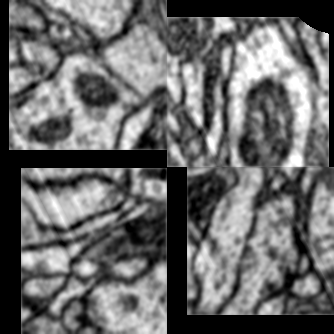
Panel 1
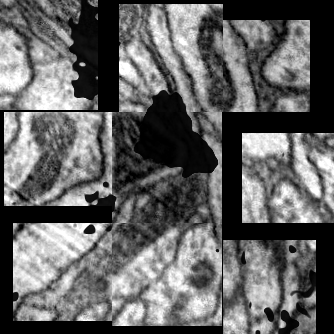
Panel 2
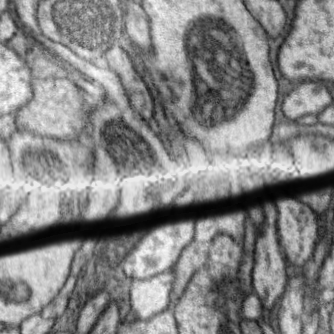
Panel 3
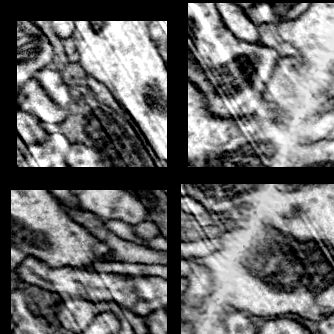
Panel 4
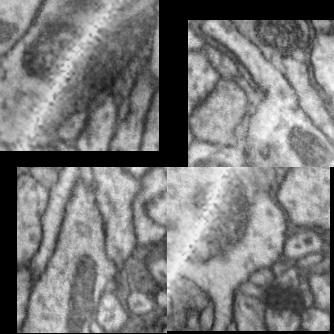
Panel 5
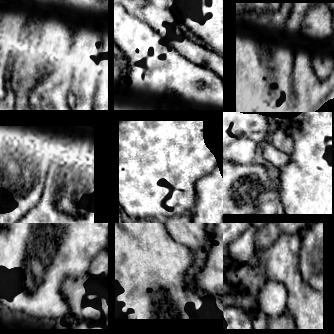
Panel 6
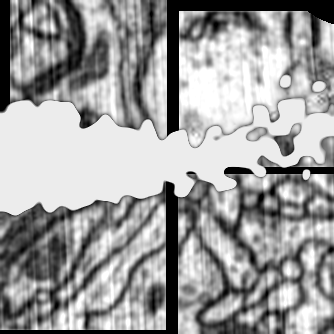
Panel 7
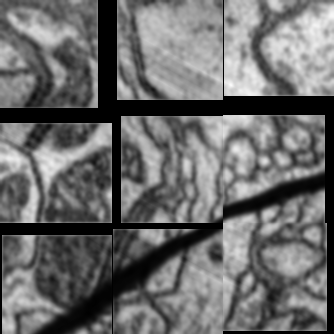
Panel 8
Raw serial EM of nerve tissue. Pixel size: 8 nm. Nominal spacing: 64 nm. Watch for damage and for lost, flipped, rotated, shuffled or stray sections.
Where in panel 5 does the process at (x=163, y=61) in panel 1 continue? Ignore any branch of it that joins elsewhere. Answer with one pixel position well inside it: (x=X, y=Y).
(x=214, y=121)

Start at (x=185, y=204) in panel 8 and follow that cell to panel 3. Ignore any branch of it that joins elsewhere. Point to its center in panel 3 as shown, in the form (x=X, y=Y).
(x=157, y=253)

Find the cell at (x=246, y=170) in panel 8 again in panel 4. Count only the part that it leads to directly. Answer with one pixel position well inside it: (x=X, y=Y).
(x=140, y=296)

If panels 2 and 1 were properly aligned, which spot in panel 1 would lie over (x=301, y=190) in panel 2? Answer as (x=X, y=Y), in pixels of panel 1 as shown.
(x=292, y=217)

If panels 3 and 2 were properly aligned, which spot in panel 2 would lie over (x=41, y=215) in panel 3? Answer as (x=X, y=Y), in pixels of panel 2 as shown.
(x=17, y=165)

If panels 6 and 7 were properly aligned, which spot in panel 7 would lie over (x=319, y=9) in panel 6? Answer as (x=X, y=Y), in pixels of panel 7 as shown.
(x=277, y=309)

